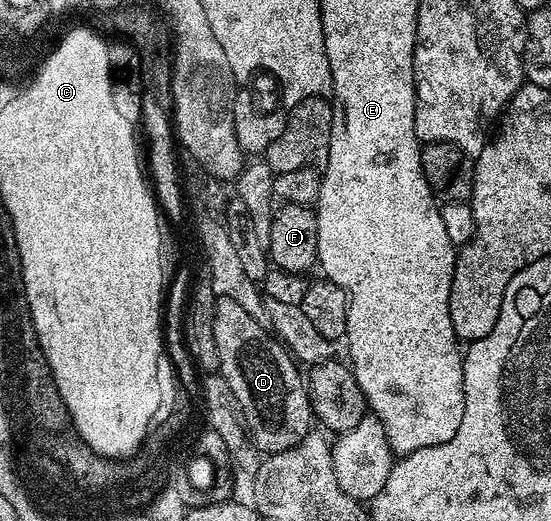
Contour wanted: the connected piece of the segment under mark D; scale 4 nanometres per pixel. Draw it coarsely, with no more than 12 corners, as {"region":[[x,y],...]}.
{"region":[[217,299],[214,342],[261,453],[313,431],[292,353]]}

